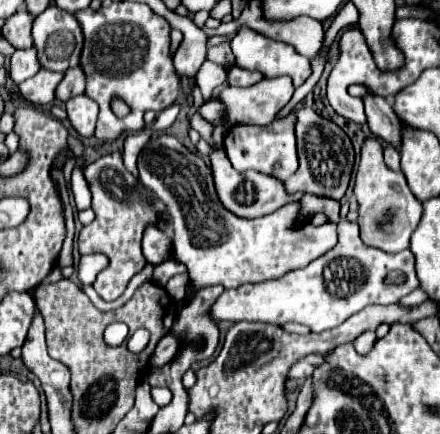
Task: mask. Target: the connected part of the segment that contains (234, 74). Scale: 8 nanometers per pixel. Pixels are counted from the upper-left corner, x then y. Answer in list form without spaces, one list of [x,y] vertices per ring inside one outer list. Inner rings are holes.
[[[233,67],[227,75],[227,83],[229,85],[237,85],[237,87],[249,87],[249,85],[255,85],[259,83],[263,77],[259,75],[259,71],[247,71],[247,69],[241,69],[241,67]]]

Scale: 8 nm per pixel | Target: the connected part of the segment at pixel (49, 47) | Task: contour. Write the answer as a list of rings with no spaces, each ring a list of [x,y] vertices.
[[[51,5],[35,17],[33,39],[39,51],[39,61],[45,69],[67,71],[79,65],[83,31],[73,13]]]

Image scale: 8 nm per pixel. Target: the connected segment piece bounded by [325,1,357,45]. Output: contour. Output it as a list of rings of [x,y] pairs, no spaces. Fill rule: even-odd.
[[[347,1],[347,3],[341,7],[341,11],[335,15],[331,29],[325,33],[325,41],[327,41],[327,45],[333,43],[335,35],[337,35],[343,27],[353,25],[353,23],[357,23],[357,9],[355,9],[355,5],[353,5],[351,1]]]

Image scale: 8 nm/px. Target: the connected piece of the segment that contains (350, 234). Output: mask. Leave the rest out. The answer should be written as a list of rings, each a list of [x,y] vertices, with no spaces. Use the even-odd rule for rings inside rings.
[[[347,219],[339,221],[339,241],[337,245],[311,261],[303,269],[289,271],[287,275],[263,281],[263,283],[245,283],[243,287],[225,289],[221,297],[211,305],[211,319],[219,321],[261,321],[285,325],[289,321],[307,325],[313,333],[321,333],[325,329],[333,329],[349,319],[349,315],[361,311],[371,303],[391,305],[409,295],[419,287],[419,279],[415,275],[415,257],[409,249],[401,253],[385,253],[373,247],[367,247],[359,237],[359,225]],[[389,271],[403,271],[407,281],[401,287],[387,287],[383,283]]]

